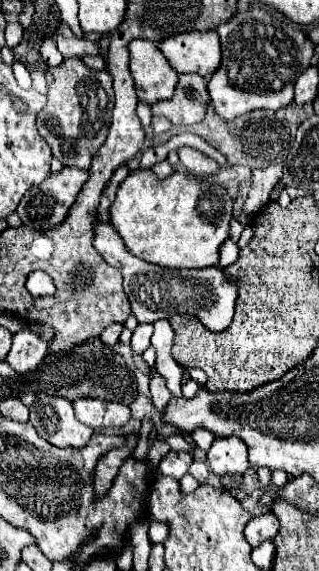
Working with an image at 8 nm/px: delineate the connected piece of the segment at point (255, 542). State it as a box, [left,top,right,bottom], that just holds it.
[245,512,279,546]

